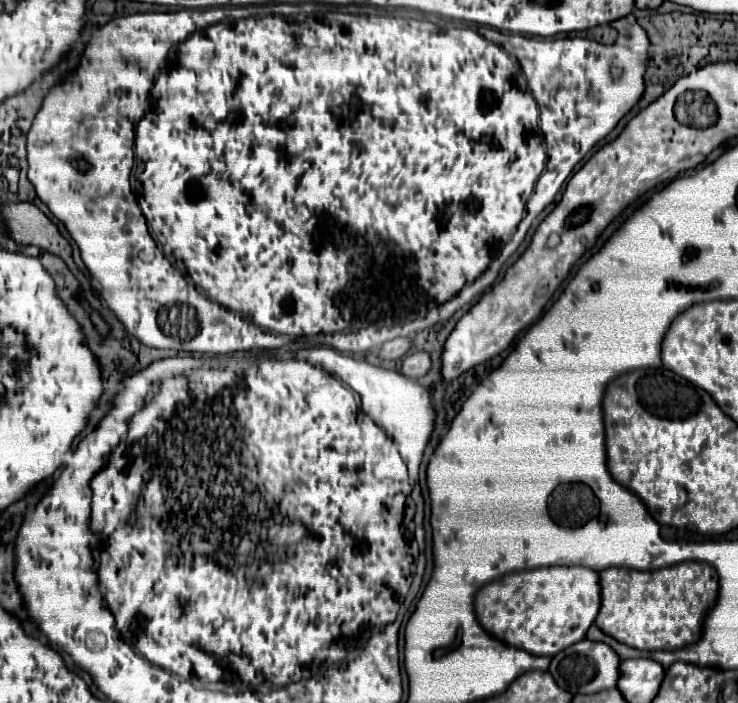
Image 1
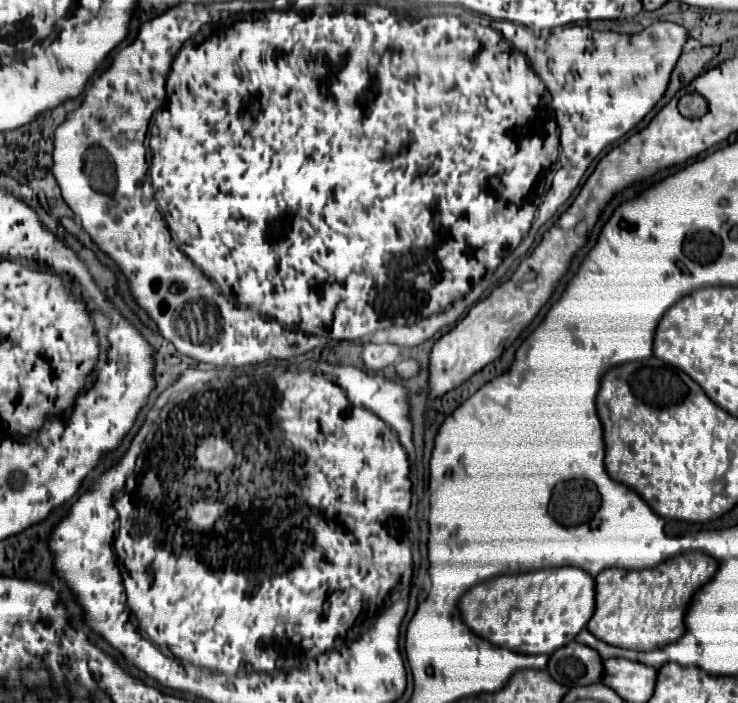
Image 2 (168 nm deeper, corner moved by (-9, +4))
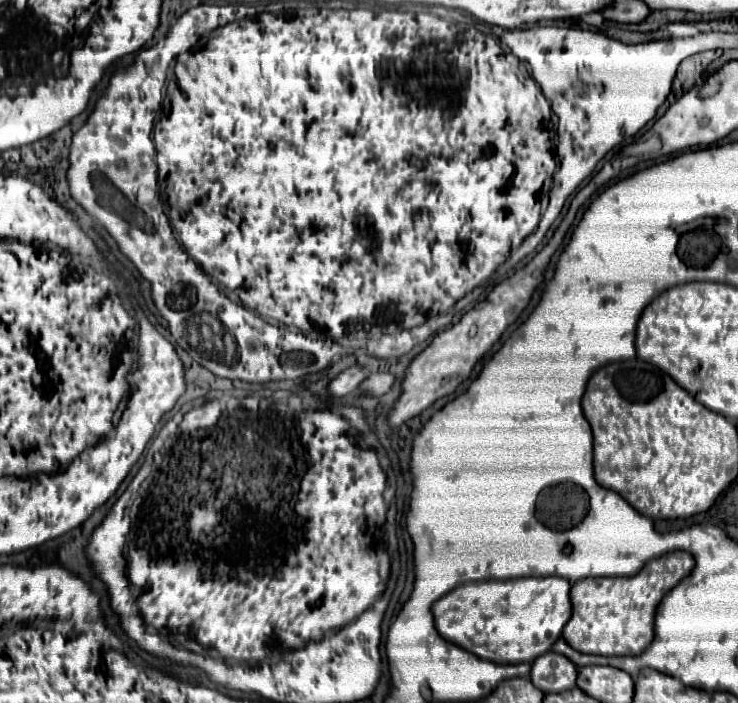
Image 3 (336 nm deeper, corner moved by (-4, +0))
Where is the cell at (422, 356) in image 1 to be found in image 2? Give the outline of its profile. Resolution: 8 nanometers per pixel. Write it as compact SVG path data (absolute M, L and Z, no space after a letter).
M404 359L396 365L396 375L402 379L410 379L418 373L418 363L414 359Z

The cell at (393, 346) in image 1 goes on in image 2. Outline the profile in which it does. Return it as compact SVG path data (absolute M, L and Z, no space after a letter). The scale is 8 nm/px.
M366 345L362 359L364 359L366 369L378 371L378 369L384 369L384 367L400 361L400 347L396 347L396 345Z

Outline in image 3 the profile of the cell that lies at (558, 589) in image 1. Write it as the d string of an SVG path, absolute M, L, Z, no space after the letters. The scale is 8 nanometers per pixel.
M525 577L467 583L433 605L441 637L495 663L525 663L551 651L571 619L571 583L563 577Z

